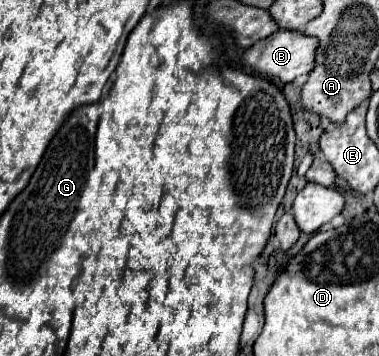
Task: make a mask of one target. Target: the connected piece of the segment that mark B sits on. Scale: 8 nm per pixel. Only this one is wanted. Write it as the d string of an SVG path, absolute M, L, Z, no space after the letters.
M278 29L276 33L268 35L266 39L256 41L250 49L246 49L240 55L240 63L244 67L250 67L254 75L258 77L268 77L268 79L276 79L282 85L290 83L294 77L298 75L306 75L312 69L314 63L314 51L316 51L316 39L314 37L306 37L300 31L282 31Z

